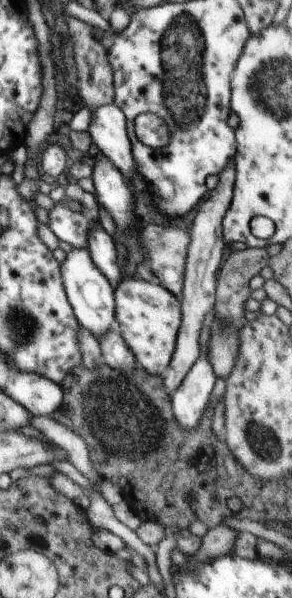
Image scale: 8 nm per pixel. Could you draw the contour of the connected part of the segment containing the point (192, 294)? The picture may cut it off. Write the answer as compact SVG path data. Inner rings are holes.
M233 157L220 173L220 180L217 187L212 191L211 197L201 203L201 209L199 209L189 233L191 241L186 253L184 286L180 299L182 322L176 339L175 351L163 373L164 388L169 395L173 395L200 356L200 331L202 330L202 324L205 323L205 314L214 309L219 269L228 251L228 246L222 238L222 221L234 196L235 178L236 163Z

